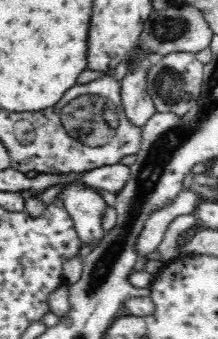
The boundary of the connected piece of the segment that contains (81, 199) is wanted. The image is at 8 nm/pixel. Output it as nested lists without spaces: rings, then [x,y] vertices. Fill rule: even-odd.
[[[76,183],[64,189],[58,198],[64,201],[83,244],[95,243],[105,234],[102,220],[108,205],[94,189],[86,189],[86,185]]]

